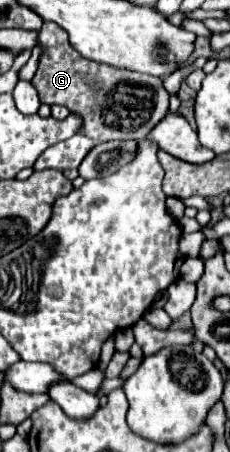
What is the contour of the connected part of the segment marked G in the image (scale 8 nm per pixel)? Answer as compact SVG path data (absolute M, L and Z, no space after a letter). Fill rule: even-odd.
M52 21L44 23L38 41L46 47L38 71L32 79L32 85L36 87L40 101L48 105L66 105L72 113L82 115L84 135L94 139L96 143L112 139L142 141L148 135L148 131L166 115L168 93L160 79L136 71L106 67L102 63L92 63L84 59L76 49L72 49L66 31ZM120 85L122 95L112 95L118 91Z

